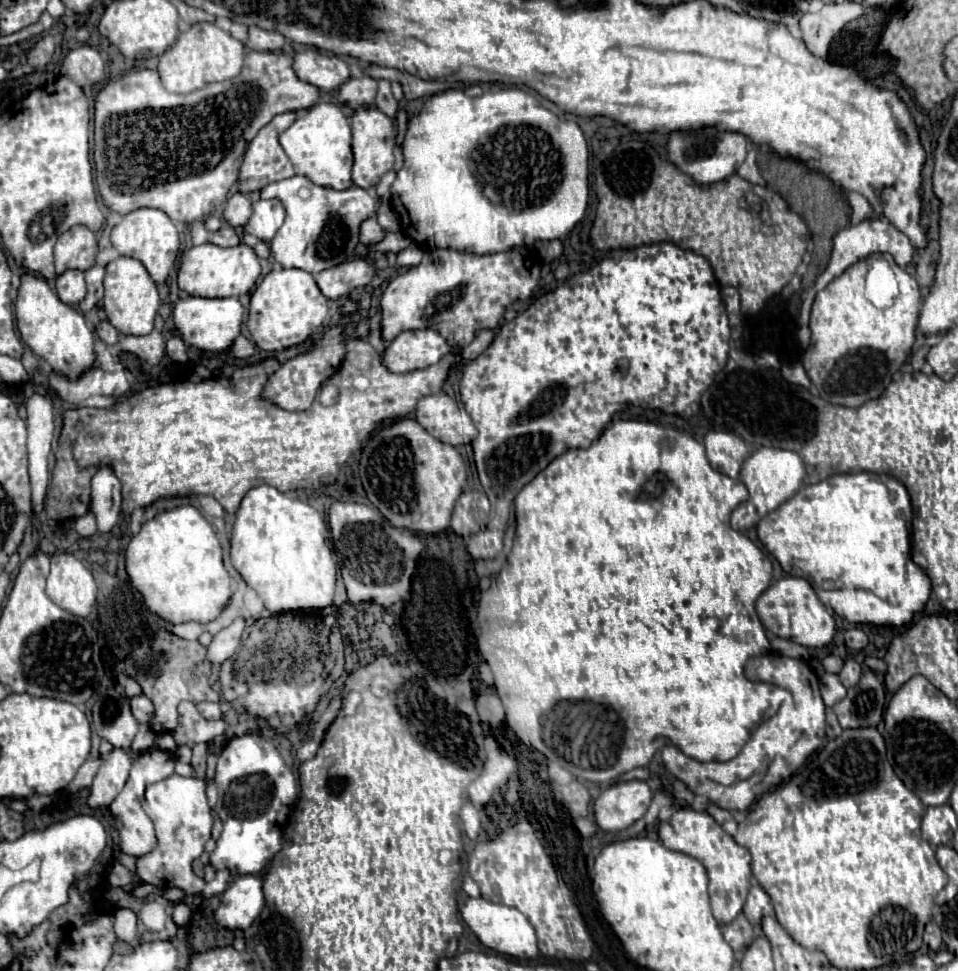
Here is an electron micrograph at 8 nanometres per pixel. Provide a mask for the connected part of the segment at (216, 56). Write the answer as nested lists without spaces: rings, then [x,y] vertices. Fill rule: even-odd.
[[[198,22],[198,24],[192,24],[190,30],[182,32],[178,36],[176,44],[160,56],[158,72],[160,72],[162,84],[168,92],[188,94],[206,84],[224,82],[224,80],[238,76],[238,72],[244,64],[244,54],[246,54],[246,50],[244,50],[242,42],[234,40],[228,32],[220,30],[216,24]]]

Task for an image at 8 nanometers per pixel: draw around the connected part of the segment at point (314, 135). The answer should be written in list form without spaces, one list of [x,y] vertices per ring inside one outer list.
[[[316,104],[308,112],[298,114],[296,122],[280,134],[280,146],[294,164],[294,176],[306,176],[318,186],[346,190],[352,186],[352,134],[346,116],[336,104]]]

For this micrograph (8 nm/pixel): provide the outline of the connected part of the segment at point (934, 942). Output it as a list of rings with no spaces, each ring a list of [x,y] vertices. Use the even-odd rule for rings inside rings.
[[[934,922],[926,924],[926,932],[924,932],[924,942],[928,944],[928,948],[932,952],[936,952],[942,946],[942,936],[940,936],[940,928]]]

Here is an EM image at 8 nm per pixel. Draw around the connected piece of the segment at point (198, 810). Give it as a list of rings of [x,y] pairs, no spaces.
[[[172,774],[146,788],[144,810],[156,826],[158,846],[136,860],[136,872],[140,880],[156,884],[160,888],[178,886],[190,894],[200,892],[206,882],[192,872],[192,862],[204,852],[204,844],[210,840],[212,830],[212,814],[206,800],[206,782]]]

